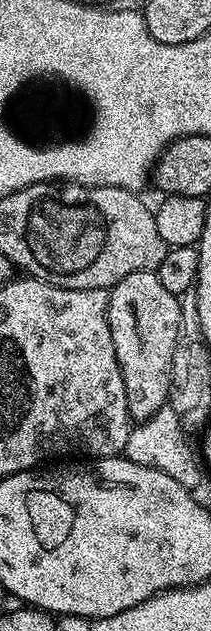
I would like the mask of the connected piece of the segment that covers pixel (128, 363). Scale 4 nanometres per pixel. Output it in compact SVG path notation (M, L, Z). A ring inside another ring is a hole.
M135 271L108 291L108 324L120 372L126 385L126 405L134 421L158 413L169 402L174 345L178 341L180 300L158 281L155 271Z

